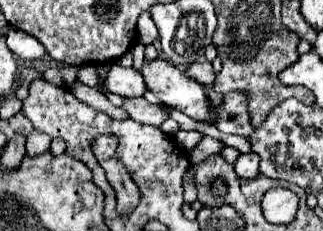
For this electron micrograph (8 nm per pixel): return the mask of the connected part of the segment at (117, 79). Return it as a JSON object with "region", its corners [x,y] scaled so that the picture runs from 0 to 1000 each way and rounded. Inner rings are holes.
{"region":[[[347,281],[328,333],[328,377],[334,394],[378,411],[378,420],[446,420],[452,403],[452,368],[446,342],[433,325],[433,307],[421,299],[390,299],[372,281]]]}

